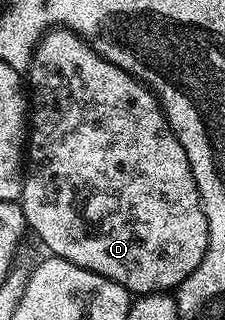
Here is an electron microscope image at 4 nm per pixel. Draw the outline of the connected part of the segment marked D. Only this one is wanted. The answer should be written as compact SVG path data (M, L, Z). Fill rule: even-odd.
M53 28L40 39L36 51L26 71L26 94L30 99L30 129L26 134L26 173L24 187L18 199L24 209L24 221L27 229L40 237L49 255L65 258L90 272L98 272L126 288L129 294L159 294L175 291L177 286L202 264L208 247L208 225L204 209L200 203L198 184L194 180L194 172L190 168L190 160L186 160L186 152L182 144L178 144L178 136L170 128L167 116L160 108L160 101L155 94L139 82L132 74L122 68L110 64L102 56L98 56L87 45L83 38L70 30Z

